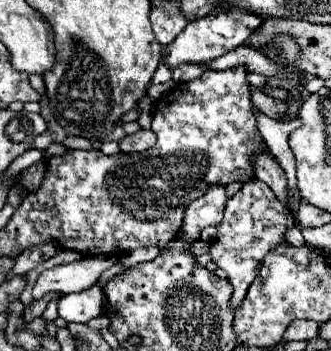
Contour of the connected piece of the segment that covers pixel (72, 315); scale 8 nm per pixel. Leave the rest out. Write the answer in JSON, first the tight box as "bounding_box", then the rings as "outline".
{"bounding_box":[58,285,104,323],"outline":[[[92,285],[92,289],[84,293],[72,293],[64,295],[58,301],[58,315],[66,323],[88,323],[90,319],[102,315],[104,307],[104,293],[98,285]]]}

